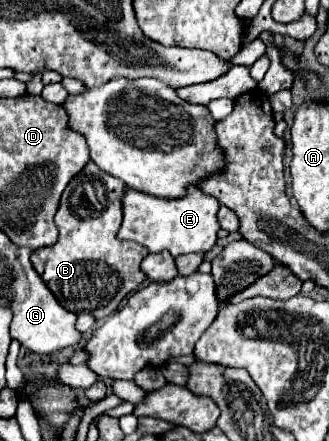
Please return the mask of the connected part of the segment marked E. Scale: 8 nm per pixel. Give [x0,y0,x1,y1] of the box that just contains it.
[119,186,219,258]

